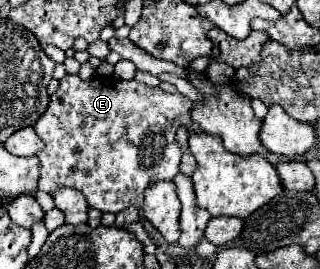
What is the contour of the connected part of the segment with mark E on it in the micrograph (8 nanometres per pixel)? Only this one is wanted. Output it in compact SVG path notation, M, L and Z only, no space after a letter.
M65 75L61 81L59 81L59 87L57 91L49 97L49 105L47 105L47 111L39 117L39 121L33 125L35 133L39 135L39 139L45 143L45 147L41 151L37 151L37 159L39 159L39 189L45 191L45 193L51 193L51 191L57 191L59 187L71 187L71 189L77 189L85 195L89 207L95 207L99 211L111 211L111 213L119 213L123 211L125 207L129 205L137 205L141 207L143 203L143 193L145 189L153 183L153 181L171 181L175 177L175 173L179 173L179 163L181 163L181 149L175 141L175 131L179 125L189 125L191 123L191 101L181 95L181 93L165 93L163 89L159 87L149 87L145 83L139 83L139 81L123 81L123 79L117 79L117 77L93 77L89 81L83 81L79 75Z

